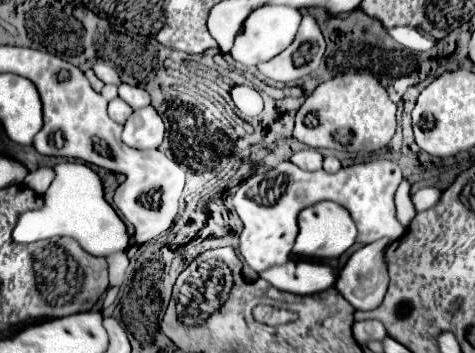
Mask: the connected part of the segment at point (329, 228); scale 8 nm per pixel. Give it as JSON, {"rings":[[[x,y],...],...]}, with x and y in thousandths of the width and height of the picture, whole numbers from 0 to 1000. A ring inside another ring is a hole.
{"rings":[[[667,572],[667,578],[634,595],[625,635],[629,635],[629,663],[625,663],[621,697],[617,697],[621,725],[672,731],[672,737],[714,731],[752,674],[752,640],[739,618],[735,595],[705,572]]]}

